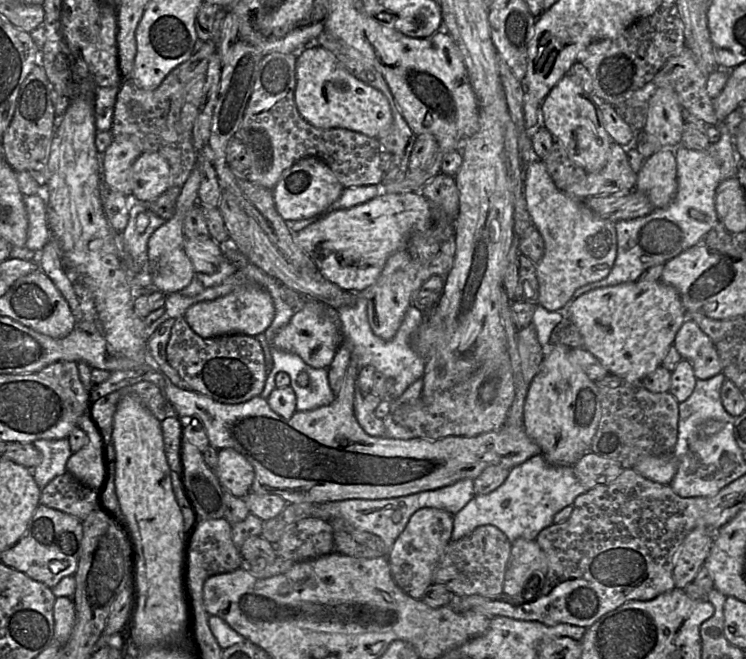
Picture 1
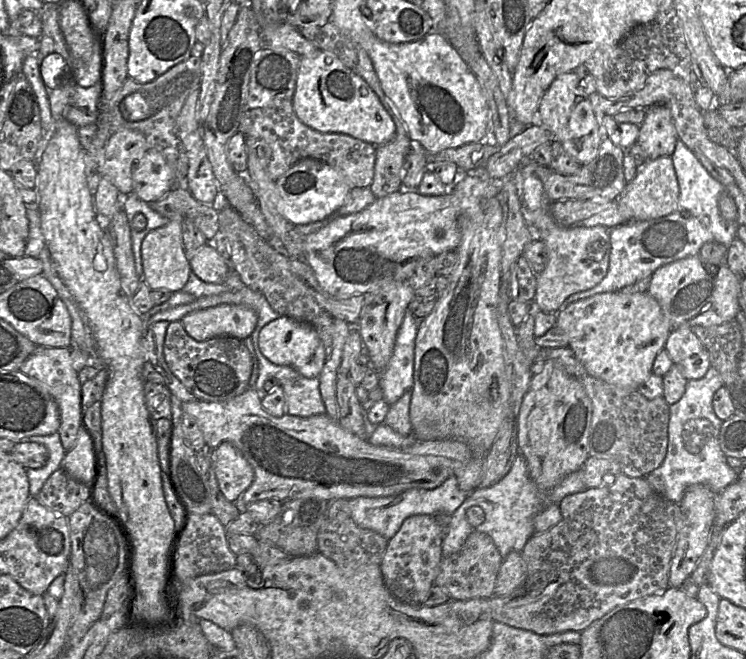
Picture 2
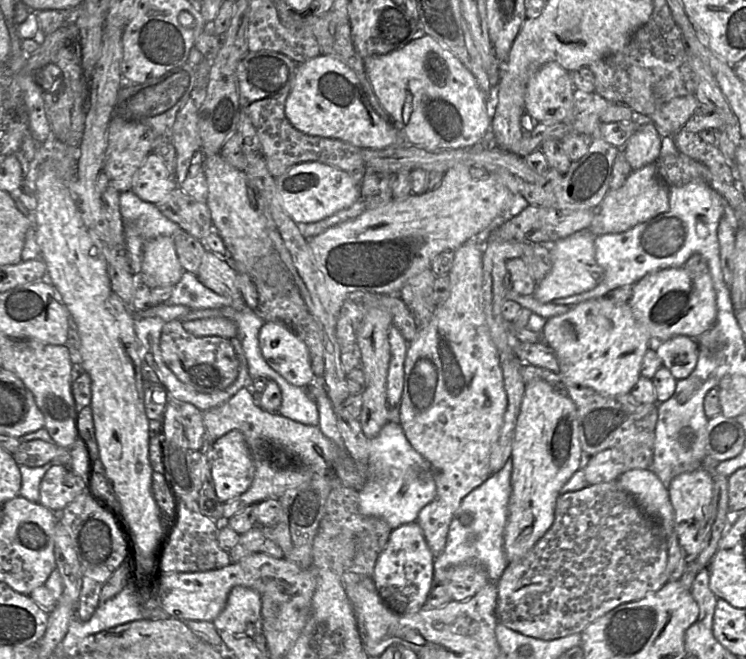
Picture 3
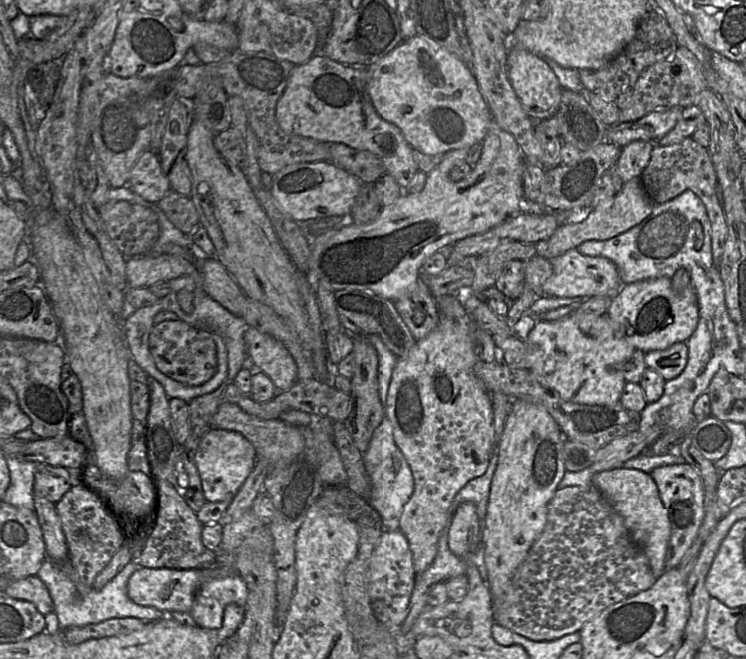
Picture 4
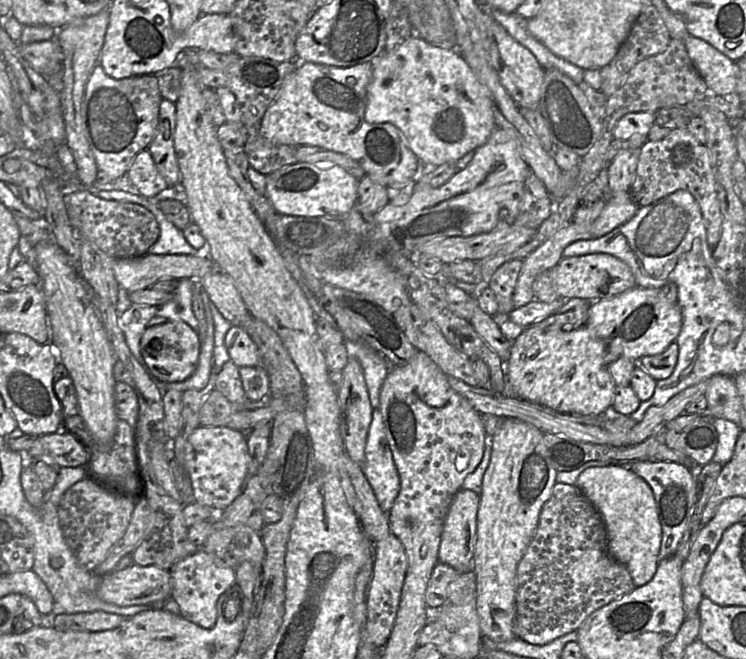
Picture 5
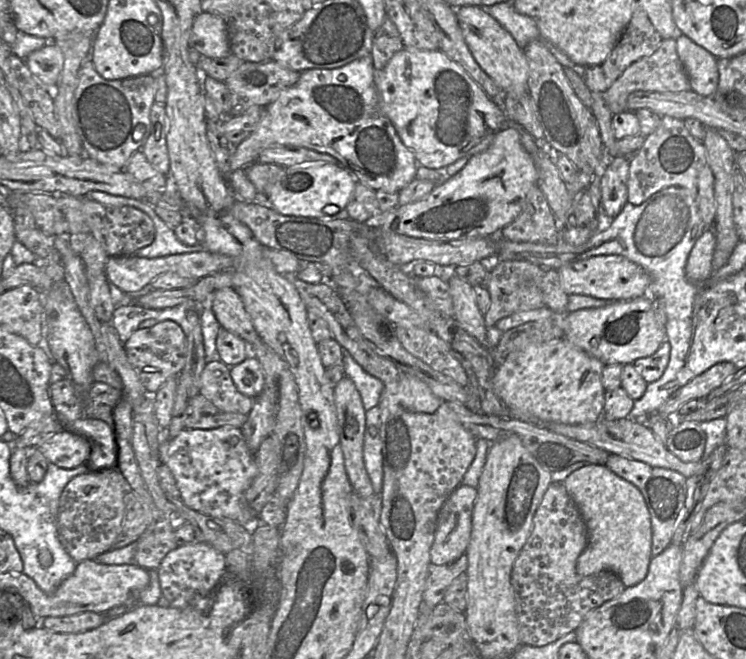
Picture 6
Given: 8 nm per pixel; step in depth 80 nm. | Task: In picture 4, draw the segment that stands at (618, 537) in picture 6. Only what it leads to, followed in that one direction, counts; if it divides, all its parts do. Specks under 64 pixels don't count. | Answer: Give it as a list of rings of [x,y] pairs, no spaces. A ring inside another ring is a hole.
[[[614,468],[594,474],[592,485],[622,517],[631,539],[645,554],[653,575],[658,578],[665,571],[664,558],[671,526],[668,512],[650,473],[633,468]]]

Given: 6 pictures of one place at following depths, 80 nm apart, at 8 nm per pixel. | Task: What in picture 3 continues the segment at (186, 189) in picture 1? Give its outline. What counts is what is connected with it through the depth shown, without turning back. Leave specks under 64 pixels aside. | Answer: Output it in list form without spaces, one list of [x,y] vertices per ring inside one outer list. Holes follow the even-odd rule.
[[[158,236],[145,242],[141,278],[149,288],[174,287],[184,272],[176,253],[174,237]]]

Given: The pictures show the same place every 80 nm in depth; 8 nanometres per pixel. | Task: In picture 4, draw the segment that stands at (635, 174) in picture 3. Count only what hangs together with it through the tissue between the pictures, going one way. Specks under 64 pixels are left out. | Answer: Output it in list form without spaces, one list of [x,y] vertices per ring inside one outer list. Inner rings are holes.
[[[640,177],[625,183],[612,198],[600,202],[582,221],[578,223],[564,223],[548,239],[537,245],[537,254],[549,260],[554,260],[581,243],[590,240],[608,240],[626,232],[641,223],[653,211],[656,203],[648,195]]]

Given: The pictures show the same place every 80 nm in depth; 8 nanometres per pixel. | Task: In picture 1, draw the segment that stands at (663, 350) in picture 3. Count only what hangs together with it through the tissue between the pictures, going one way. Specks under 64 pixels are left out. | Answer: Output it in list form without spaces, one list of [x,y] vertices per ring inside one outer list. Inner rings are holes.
[[[687,320],[676,334],[673,347],[692,364],[697,379],[709,379],[722,372],[712,340],[693,320]]]

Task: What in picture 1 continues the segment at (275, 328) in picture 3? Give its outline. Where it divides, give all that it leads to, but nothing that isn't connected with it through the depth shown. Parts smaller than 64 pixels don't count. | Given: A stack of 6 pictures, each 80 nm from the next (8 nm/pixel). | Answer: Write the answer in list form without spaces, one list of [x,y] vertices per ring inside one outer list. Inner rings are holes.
[[[309,299],[304,306],[296,310],[288,324],[282,327],[271,339],[273,348],[294,353],[312,368],[328,368],[341,342],[340,325],[336,314],[330,314],[329,307]]]

